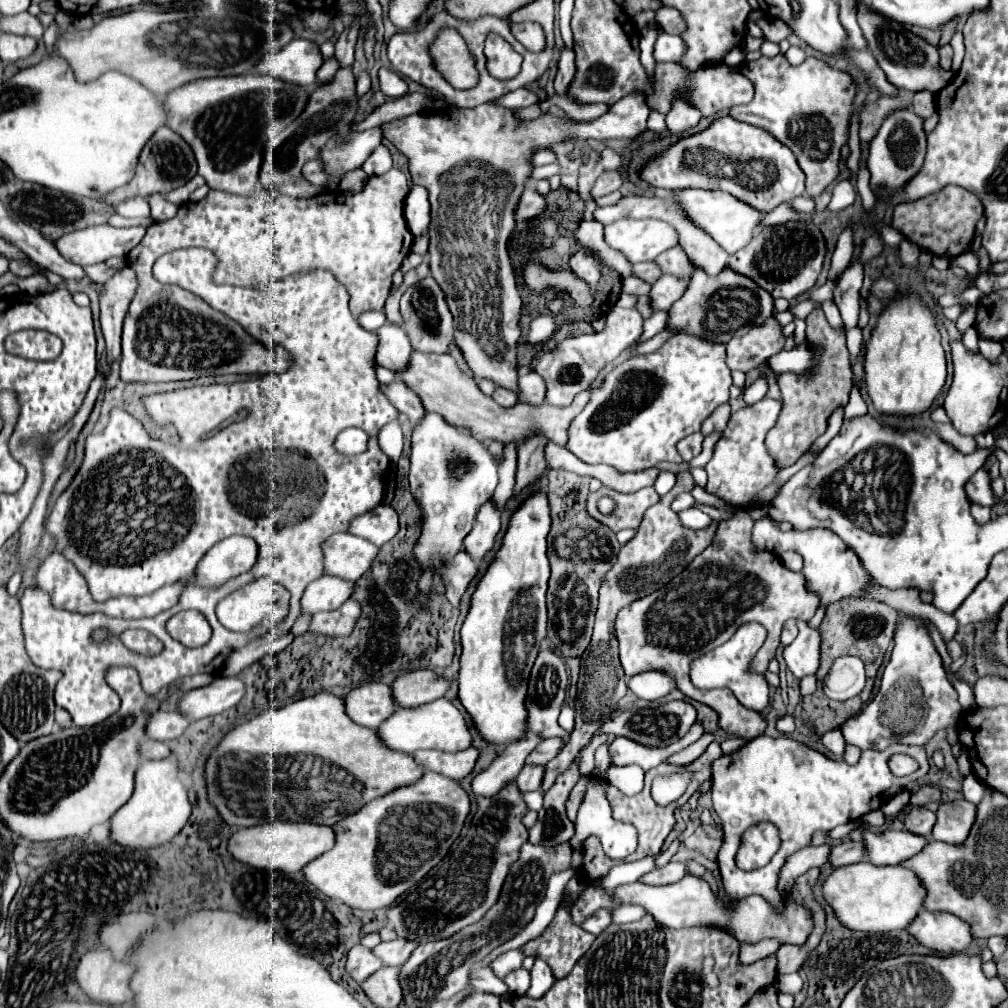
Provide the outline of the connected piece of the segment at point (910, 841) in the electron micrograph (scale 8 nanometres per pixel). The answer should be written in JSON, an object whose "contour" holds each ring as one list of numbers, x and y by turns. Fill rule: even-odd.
{"contour":[[862,826,858,830,862,832,864,848,868,848,866,862,878,864,878,866,900,864,910,856,918,854,928,844,926,838,906,830,884,830,874,834,872,830,864,830]]}

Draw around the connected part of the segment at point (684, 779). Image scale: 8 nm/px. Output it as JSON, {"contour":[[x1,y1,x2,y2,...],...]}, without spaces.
{"contour":[[676,772,670,776,658,776,652,782,652,798,656,804,670,804,685,792,693,776,692,772]]}

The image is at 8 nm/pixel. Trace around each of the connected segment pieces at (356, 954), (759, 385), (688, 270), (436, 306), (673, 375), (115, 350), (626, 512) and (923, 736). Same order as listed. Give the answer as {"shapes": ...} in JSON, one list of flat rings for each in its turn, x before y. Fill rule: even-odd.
{"shapes":[[[354,946,348,952,348,960,346,960,346,972,356,980,356,982,364,982,366,978,370,978,376,970,382,968,382,962,372,954,372,950,364,948,364,946]],[[762,372,762,376,745,389,743,399,748,406,754,404,754,400,760,400,760,398,765,397,768,390,768,383,766,383,764,376,766,376,766,374]],[[680,246,660,254,654,262,662,270,662,274,672,274,676,278,690,278,694,272,692,264,686,264,686,252]],[[432,276,420,280,418,284,410,286,404,292,404,296,400,300,400,314,402,314,406,334,408,334,414,350,418,350,418,352,438,352,438,354,448,352,448,344,452,342,452,334,454,334,452,314,446,306,444,292,432,280]],[[678,334,678,336,672,336,660,350,652,352,652,354,646,354,646,356,638,356,638,358,632,358,632,360,626,360,622,362,620,366,616,366,602,382,602,388,598,388,596,392,592,392,592,398,590,402,586,404,586,408,572,420,570,428,568,428,568,442,566,442,566,448,576,454,582,462,586,464,608,464,612,468,616,468,618,472,638,472,638,470,646,470,646,468,652,468,656,466,658,462,672,462,672,464,682,464,682,456,676,452,676,442,686,438,688,434,692,432,698,432,702,422,720,406,720,404,726,404,728,402,728,390,732,386,732,376,730,376,730,368,726,366,726,348,724,344,714,344,714,342,706,342,702,338,694,338,694,336,686,336,686,334]],[[136,272,132,274,116,274,112,280,104,284,104,292,100,294,100,322,102,334,106,338,106,360,112,364,120,358,120,334,122,320,128,312,128,304,136,294]],[[602,486,597,492,590,492,586,498,586,512,598,520,600,524,608,526,612,532,618,532,622,528,638,528,640,520,644,516,644,512,656,504,660,500,658,492,650,486,650,488,642,488,634,494,622,494,616,492,608,486],[602,496,612,496,616,500,616,512,612,516,604,516,596,510,596,500]],[[900,616,894,628,894,642,890,664,882,674,880,692,866,708,862,708,860,714,842,724,846,744,854,744,860,750,882,750,892,742,924,746,936,732,956,726,964,714,964,708,958,702,958,692,946,676,944,662,926,624,918,618]]]}

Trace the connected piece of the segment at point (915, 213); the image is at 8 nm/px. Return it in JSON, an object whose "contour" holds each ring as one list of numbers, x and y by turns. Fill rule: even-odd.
{"contour":[[946,186,936,194,928,194,920,200,898,204,892,214,892,226,900,230,910,242,918,244,920,248,932,254,956,258,962,252,970,250,976,222,982,218,982,214,982,204,972,192,960,186]]}

